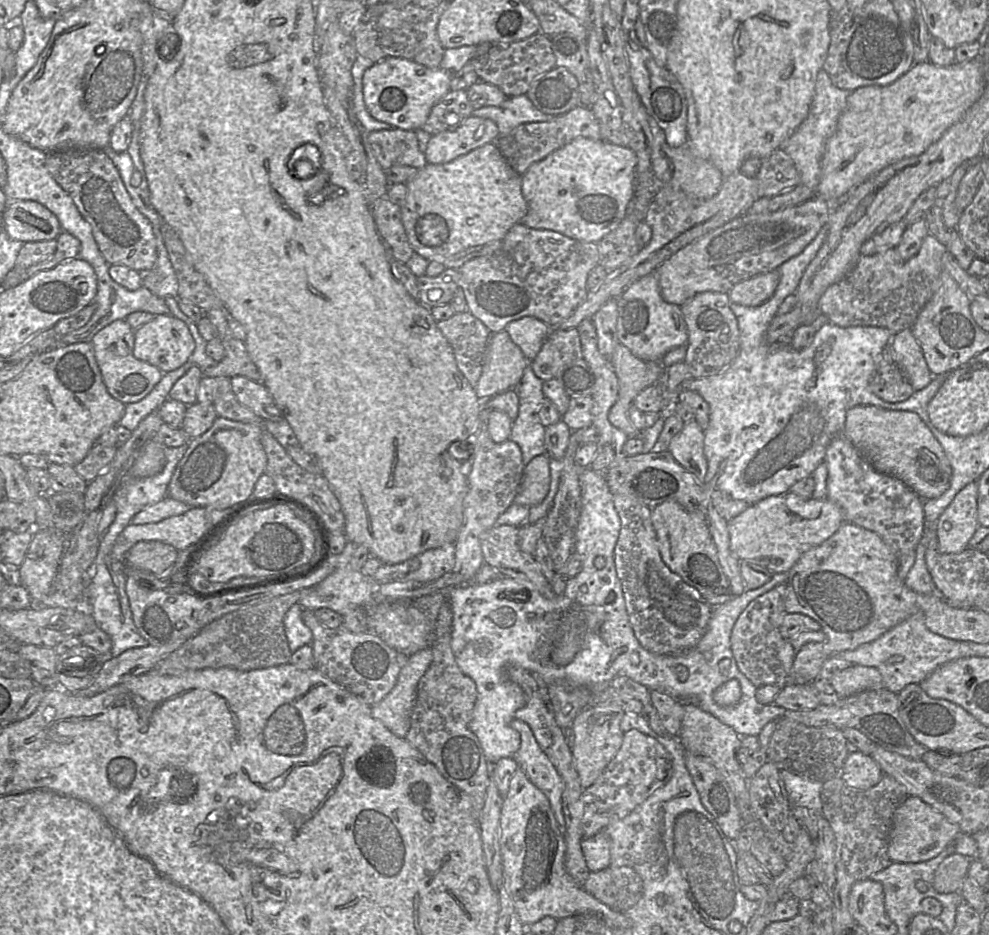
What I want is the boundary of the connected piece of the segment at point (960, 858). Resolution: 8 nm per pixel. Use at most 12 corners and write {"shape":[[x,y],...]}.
{"shape":[[947,856],[933,882],[940,893],[961,892],[971,860]]}

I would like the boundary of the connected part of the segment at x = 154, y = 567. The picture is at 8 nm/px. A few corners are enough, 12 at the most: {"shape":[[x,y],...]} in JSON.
{"shape":[[140,541],[125,556],[127,570],[165,573],[179,551]]}

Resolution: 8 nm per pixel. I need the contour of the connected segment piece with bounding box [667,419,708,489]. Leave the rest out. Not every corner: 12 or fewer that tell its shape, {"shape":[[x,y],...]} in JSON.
{"shape":[[684,423],[667,451],[704,489],[704,431]]}

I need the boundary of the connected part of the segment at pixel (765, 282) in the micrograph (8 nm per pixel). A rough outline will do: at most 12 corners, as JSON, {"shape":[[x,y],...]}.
{"shape":[[774,269],[738,282],[727,294],[733,303],[760,306],[773,296]]}

